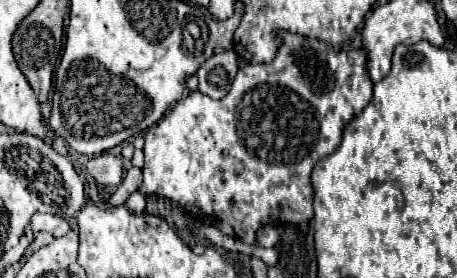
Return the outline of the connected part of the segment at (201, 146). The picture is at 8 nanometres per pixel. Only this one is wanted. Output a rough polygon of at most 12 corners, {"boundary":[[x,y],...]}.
{"boundary":[[280,32],[146,132],[146,196],[254,244],[372,98],[362,48]]}

